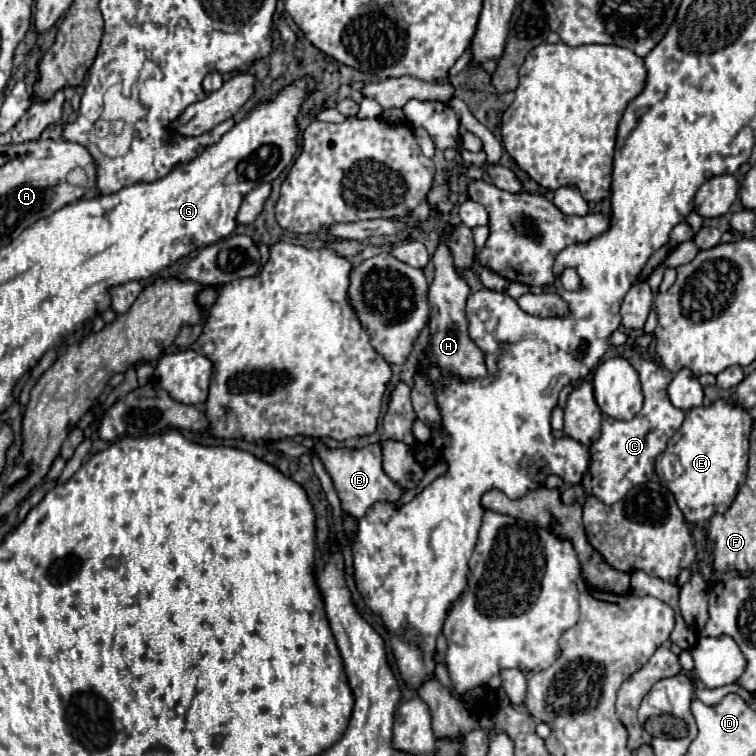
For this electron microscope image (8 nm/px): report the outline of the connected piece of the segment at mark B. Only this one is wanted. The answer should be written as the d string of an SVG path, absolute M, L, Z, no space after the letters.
M274 441L272 447L276 447L278 451L284 451L284 455L288 455L288 457L302 457L304 453L316 453L334 483L334 489L342 501L344 513L348 513L348 515L362 517L368 513L372 503L398 501L406 493L404 487L400 487L396 481L386 477L386 471L382 469L382 447L378 443L370 443L362 449L348 449L348 447L330 449L324 443L316 443L314 449L308 451L304 445L296 443L296 441Z

